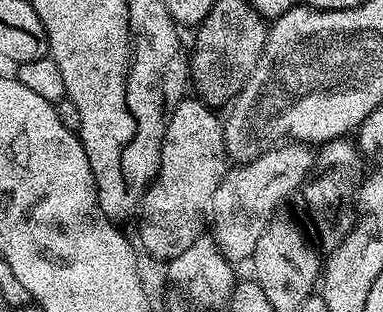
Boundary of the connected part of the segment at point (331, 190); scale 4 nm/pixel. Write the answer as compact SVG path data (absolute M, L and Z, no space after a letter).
M348 136L325 142L315 151L310 177L302 187L302 195L304 194L304 202L308 205L308 214L312 217L312 226L316 229L315 237L318 242L320 237L319 245L325 251L331 252L338 248L338 244L342 244L342 240L346 240L350 232L356 193L366 177L363 157L365 155L359 145Z

